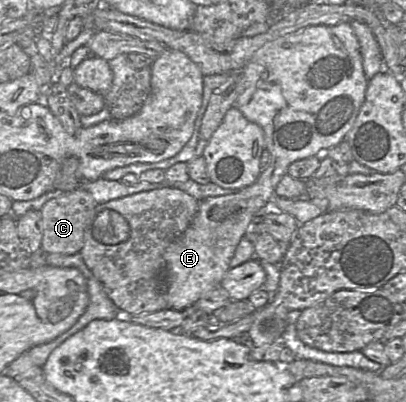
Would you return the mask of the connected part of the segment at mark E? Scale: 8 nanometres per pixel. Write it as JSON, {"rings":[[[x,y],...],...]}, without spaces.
{"rings":[[[348,22],[334,26],[308,26],[270,41],[256,51],[239,71],[239,93],[234,106],[248,121],[262,128],[270,162],[252,185],[231,194],[207,197],[199,201],[198,211],[190,226],[166,249],[162,284],[170,309],[182,311],[192,306],[202,295],[220,286],[253,216],[267,205],[289,165],[294,161],[316,156],[319,150],[330,149],[345,140],[364,102],[368,82],[359,41]]]}

